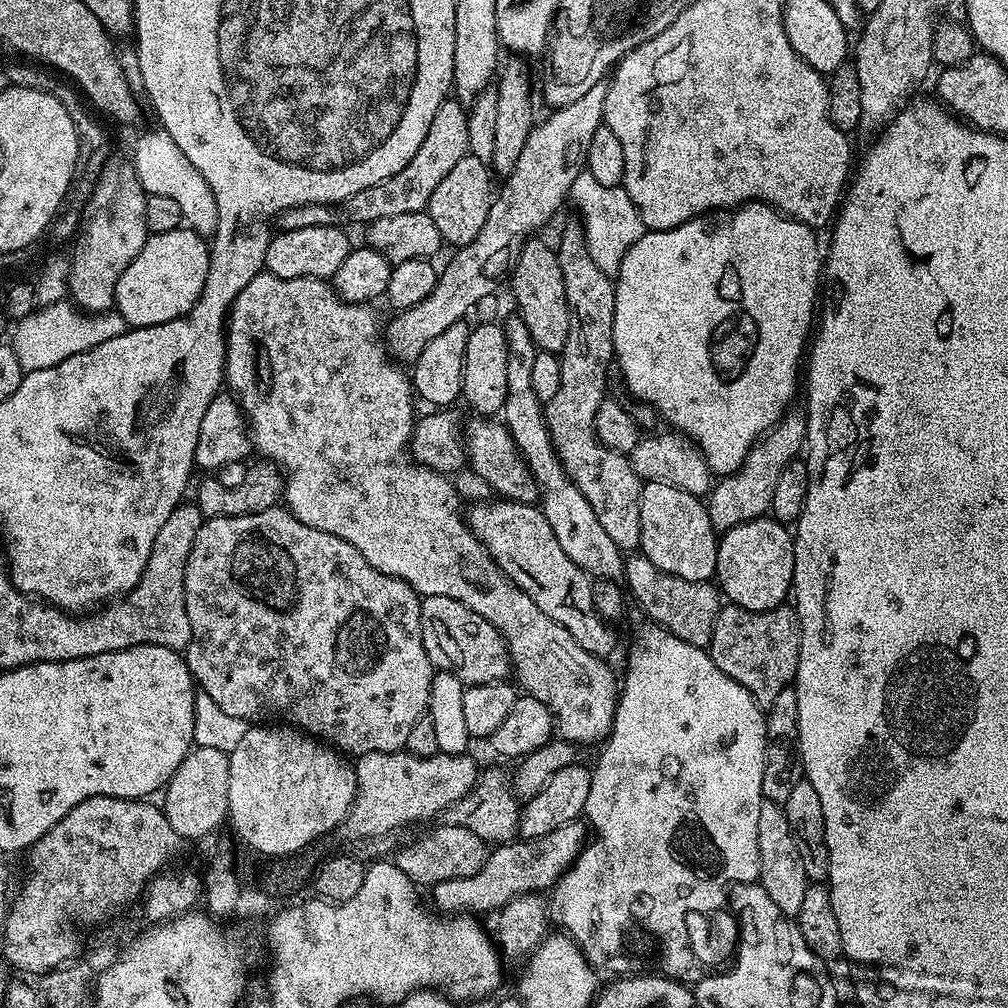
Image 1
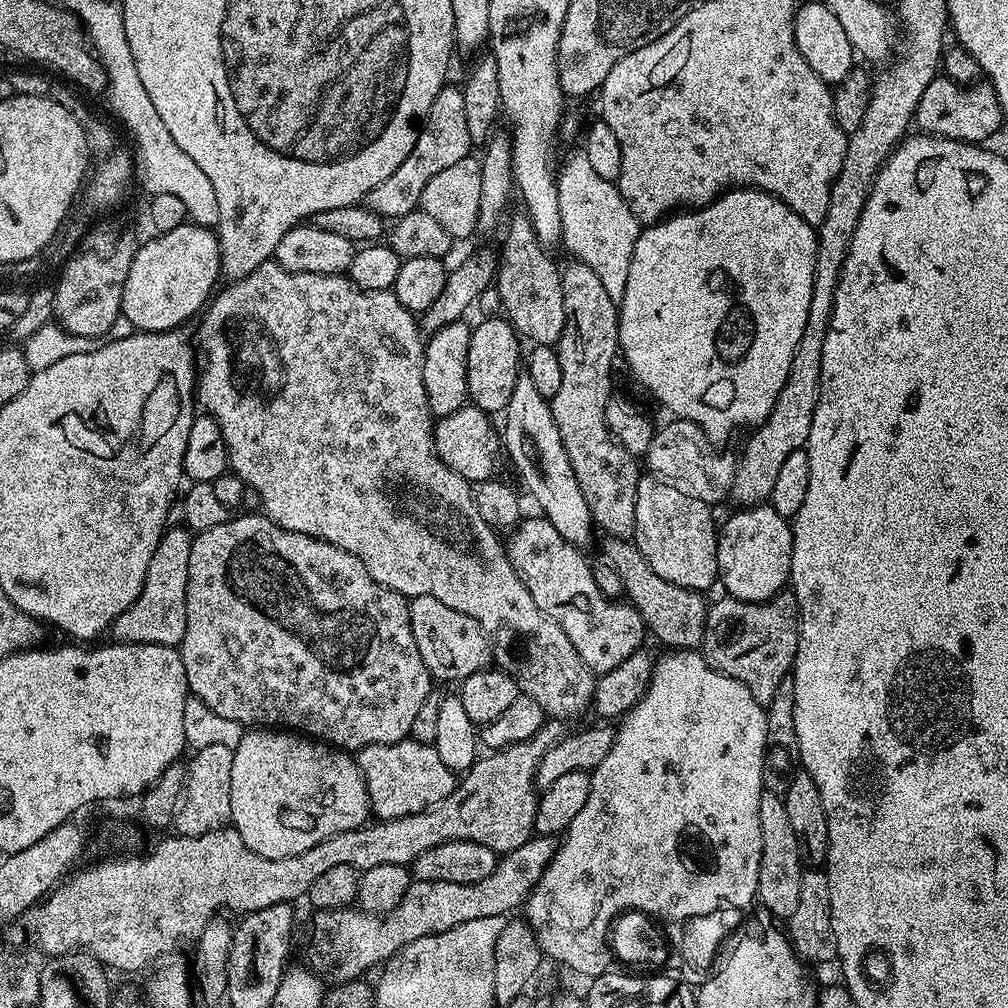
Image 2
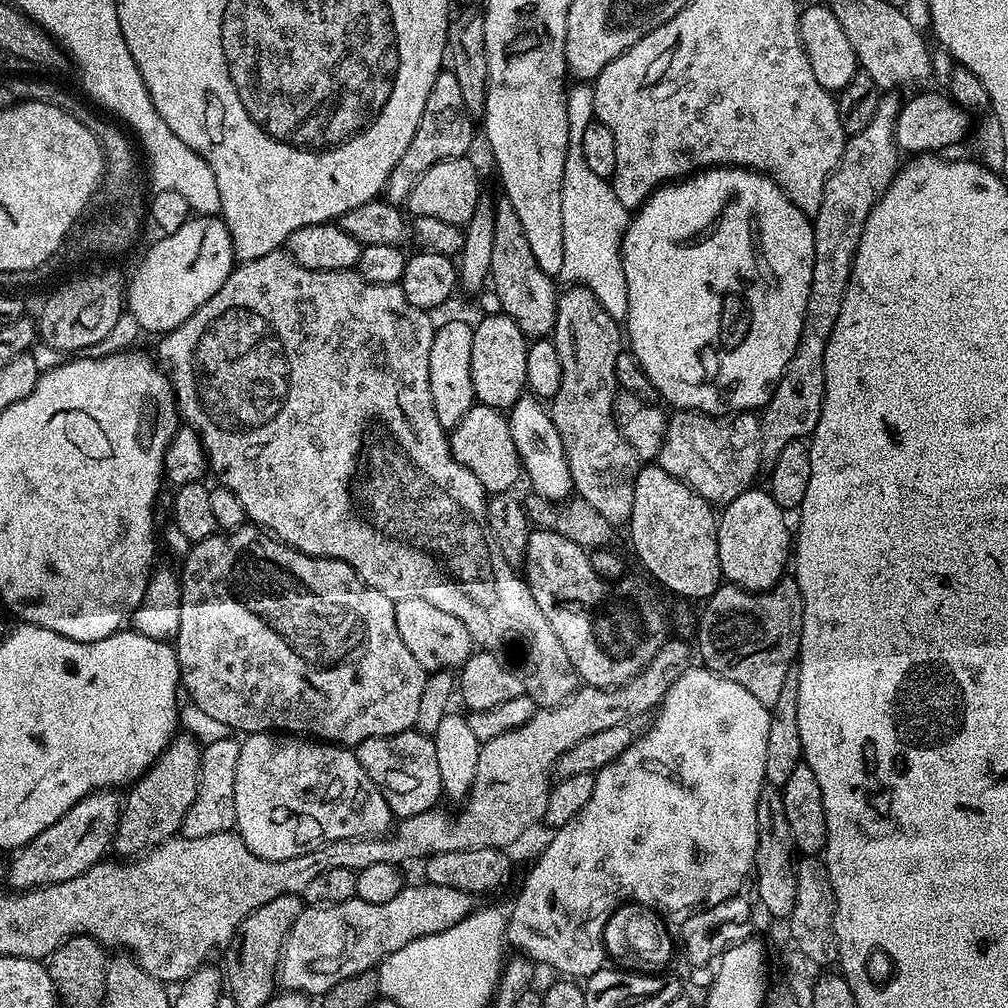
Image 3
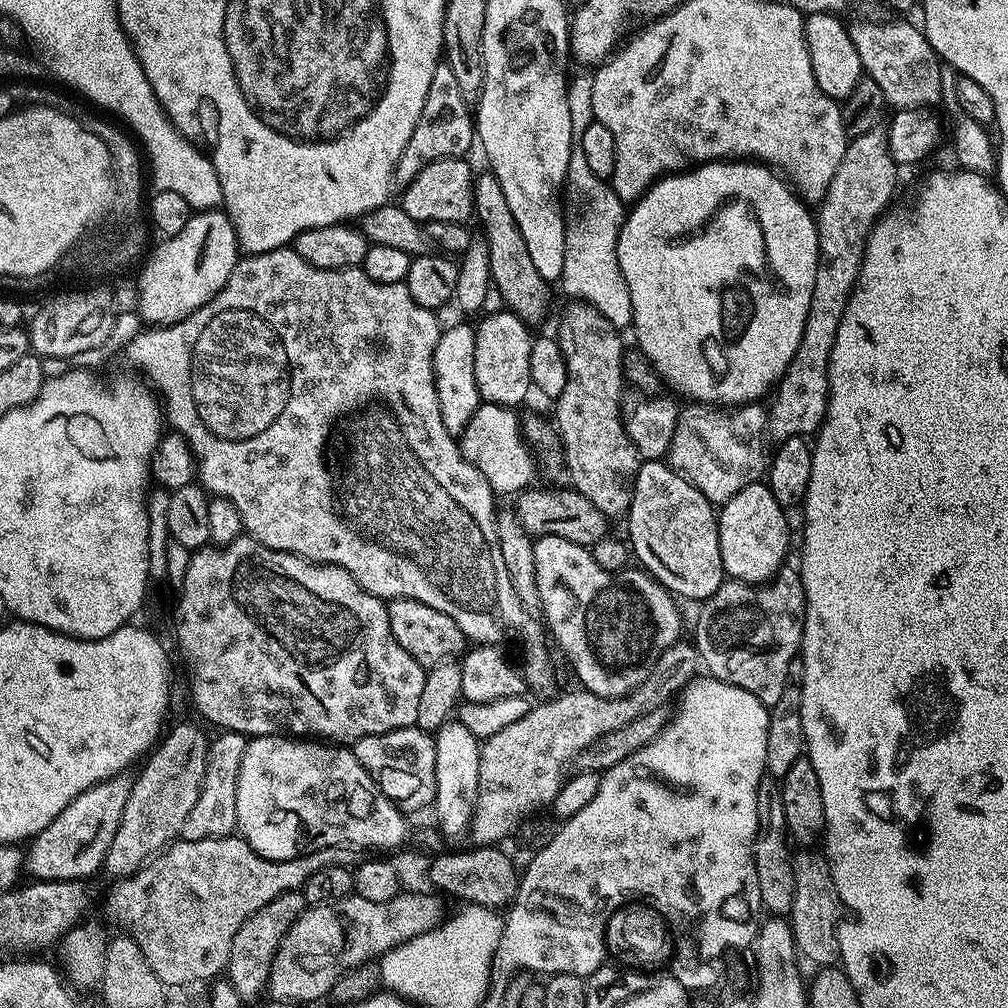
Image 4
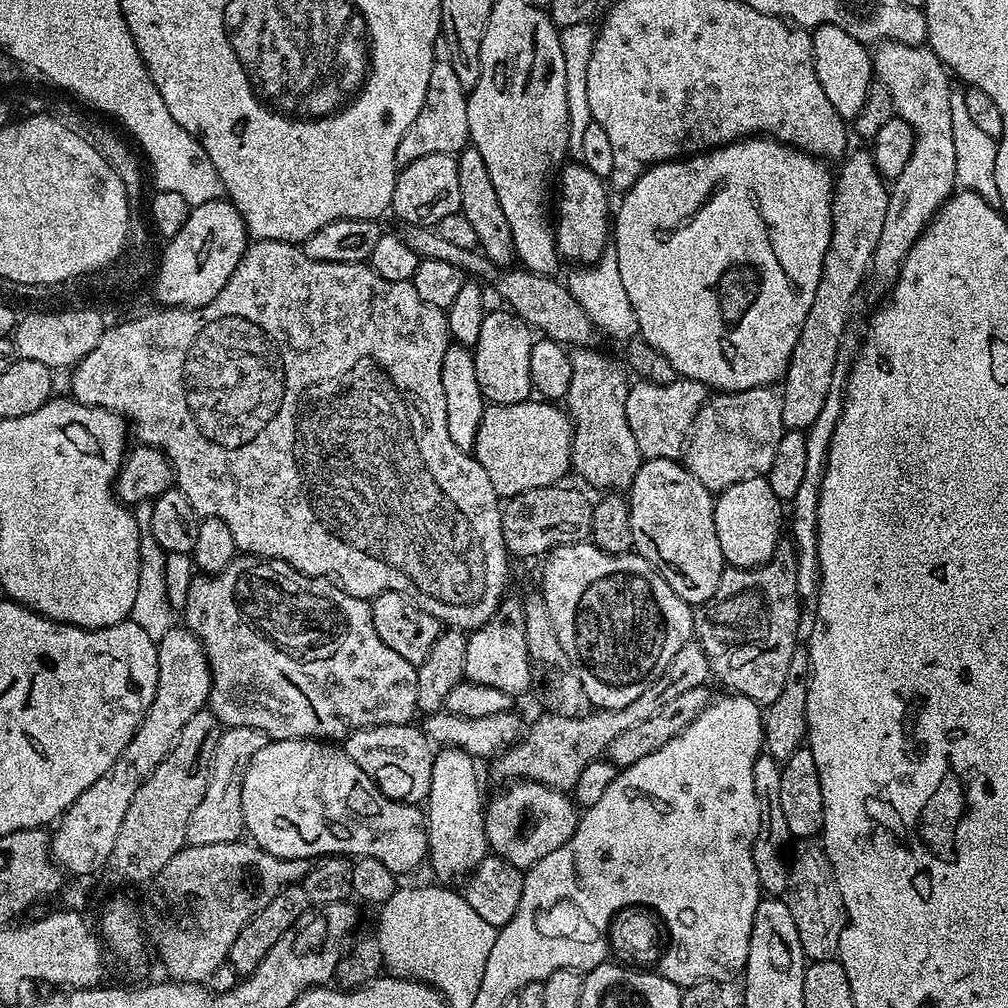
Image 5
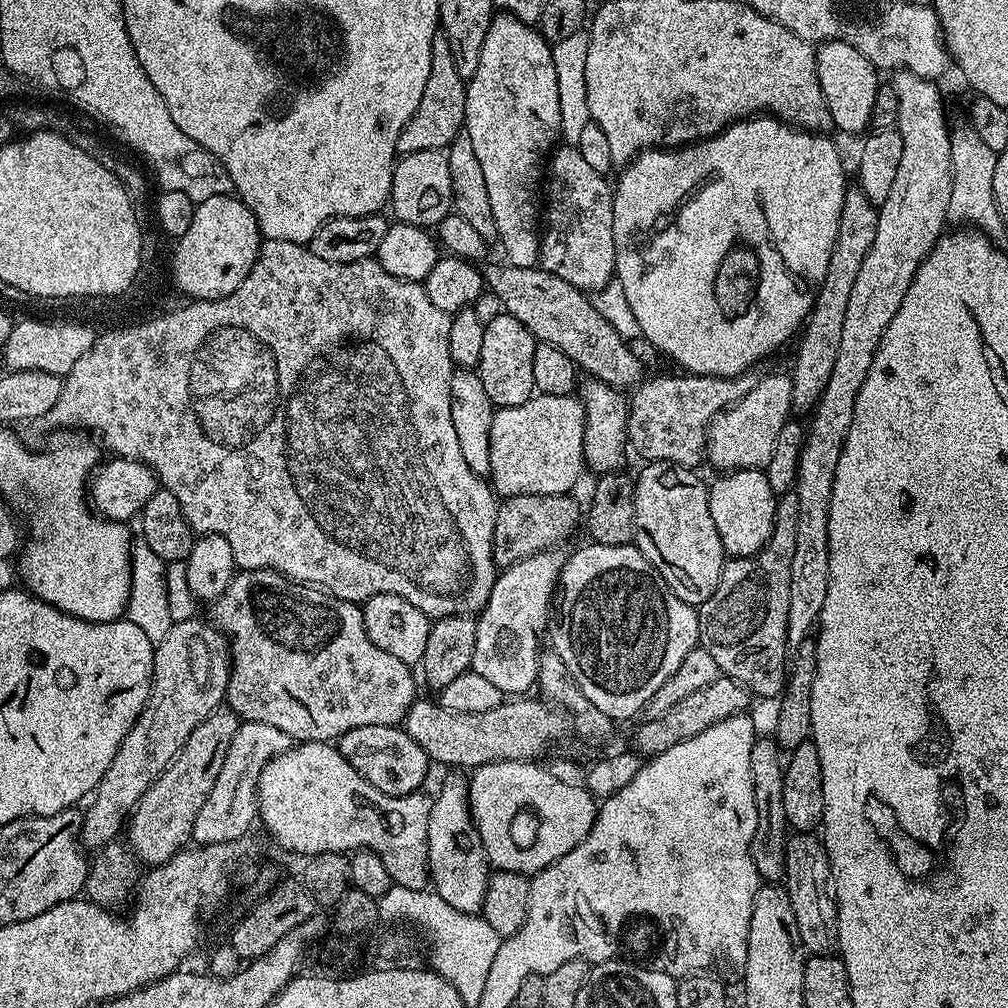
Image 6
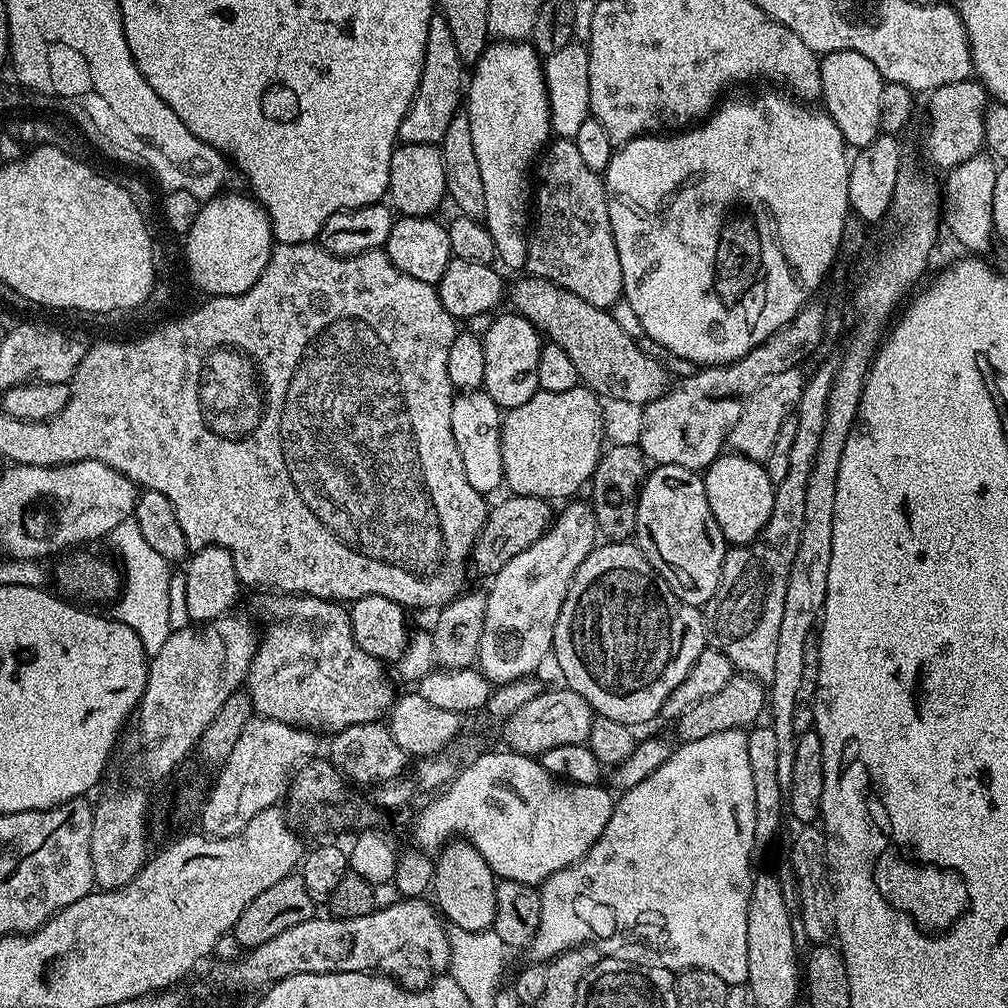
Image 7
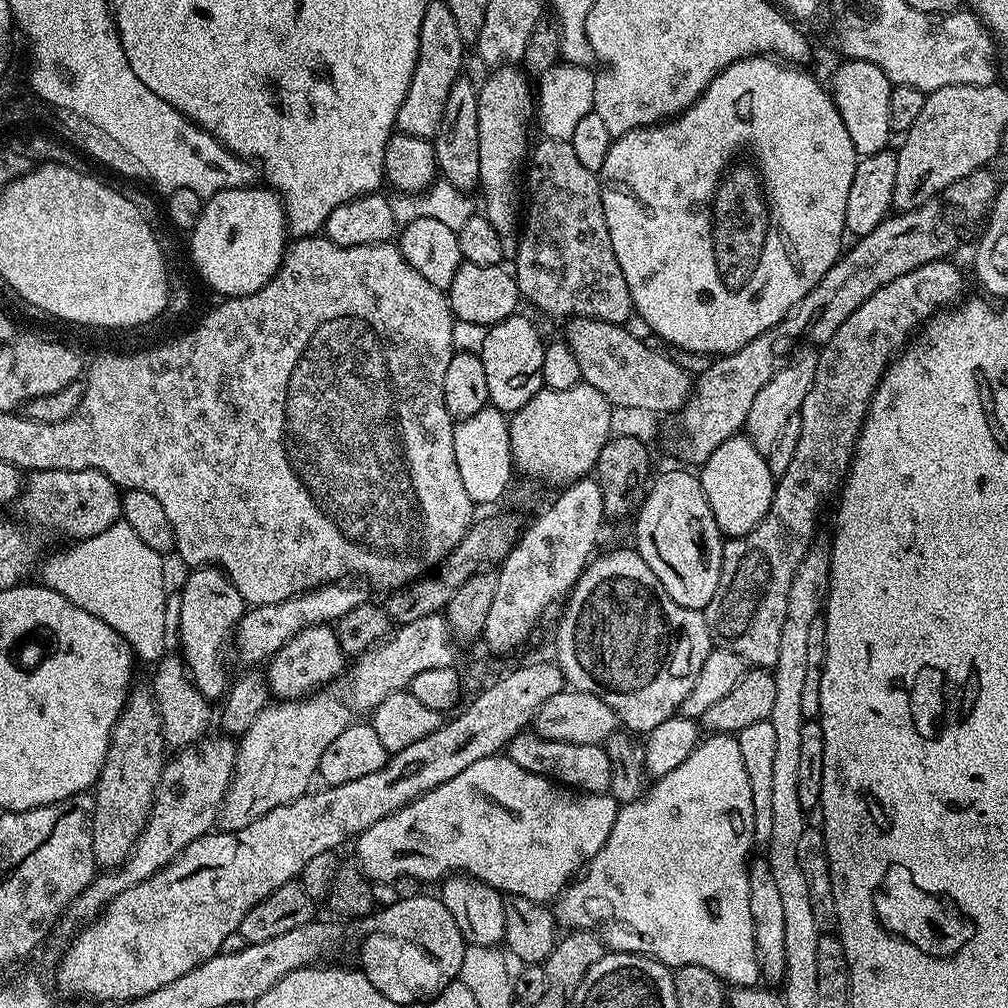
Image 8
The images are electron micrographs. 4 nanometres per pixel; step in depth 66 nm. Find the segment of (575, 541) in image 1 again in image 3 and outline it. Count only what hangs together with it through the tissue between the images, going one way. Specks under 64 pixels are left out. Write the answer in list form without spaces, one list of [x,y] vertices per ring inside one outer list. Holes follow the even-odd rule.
[[[525,394],[512,404],[507,417],[523,475],[532,483],[531,491],[547,500],[559,502],[569,499],[574,492],[570,466],[566,462],[562,438],[558,434],[558,426],[554,426],[551,411],[537,397]]]

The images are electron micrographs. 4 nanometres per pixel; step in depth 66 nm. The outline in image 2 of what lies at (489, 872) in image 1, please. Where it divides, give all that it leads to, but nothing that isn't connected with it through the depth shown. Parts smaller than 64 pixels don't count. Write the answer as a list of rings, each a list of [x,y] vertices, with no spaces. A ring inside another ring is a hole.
[[[533,835],[518,850],[505,852],[496,861],[496,869],[482,882],[473,884],[459,884],[445,880],[418,880],[413,879],[408,887],[403,889],[402,902],[396,904],[391,912],[377,914],[366,912],[359,907],[335,908],[333,912],[315,913],[312,920],[312,940],[316,943],[316,952],[320,961],[314,965],[317,973],[329,976],[332,982],[355,981],[363,977],[363,972],[368,972],[372,967],[383,965],[398,950],[402,950],[410,942],[423,936],[433,936],[439,932],[450,930],[454,926],[462,926],[462,922],[474,922],[474,918],[494,918],[495,916],[507,917],[516,907],[523,905],[534,890],[538,878],[546,870],[556,852],[557,841],[550,836]]]

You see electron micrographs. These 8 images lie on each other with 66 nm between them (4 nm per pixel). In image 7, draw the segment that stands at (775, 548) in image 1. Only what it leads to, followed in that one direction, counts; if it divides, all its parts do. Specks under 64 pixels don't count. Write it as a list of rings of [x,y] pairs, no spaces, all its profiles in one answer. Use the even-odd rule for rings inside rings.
[[[721,454],[703,473],[703,477],[714,522],[718,522],[725,541],[735,546],[756,539],[770,518],[770,510],[774,510],[776,485],[768,477],[767,467],[761,461],[745,456]]]

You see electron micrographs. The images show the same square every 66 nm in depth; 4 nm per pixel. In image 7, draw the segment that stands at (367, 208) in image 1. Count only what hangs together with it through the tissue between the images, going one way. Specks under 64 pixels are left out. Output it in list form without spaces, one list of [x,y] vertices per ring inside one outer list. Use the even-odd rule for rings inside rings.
[[[433,15],[426,34],[426,54],[422,66],[422,78],[418,90],[410,102],[408,112],[402,118],[398,137],[402,144],[435,144],[446,134],[446,126],[461,111],[462,89],[466,84],[466,68],[458,58],[458,49],[454,47],[454,38],[450,26],[442,15]]]

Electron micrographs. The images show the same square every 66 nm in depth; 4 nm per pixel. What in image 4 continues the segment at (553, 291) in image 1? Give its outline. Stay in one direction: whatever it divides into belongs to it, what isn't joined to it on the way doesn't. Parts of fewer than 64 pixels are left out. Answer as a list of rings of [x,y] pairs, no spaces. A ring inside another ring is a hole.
[[[490,170],[475,177],[472,185],[472,207],[475,219],[480,219],[480,228],[484,245],[488,247],[488,257],[490,258],[490,274],[492,283],[498,290],[502,290],[507,311],[513,312],[517,320],[523,320],[529,326],[535,326],[540,319],[548,312],[548,288],[549,281],[538,274],[534,267],[534,262],[530,259],[530,254],[526,251],[526,242],[522,239],[522,232],[518,230],[518,222],[514,222],[514,214],[510,214],[510,206],[506,202],[506,197],[502,195],[502,186],[498,186],[498,178]]]

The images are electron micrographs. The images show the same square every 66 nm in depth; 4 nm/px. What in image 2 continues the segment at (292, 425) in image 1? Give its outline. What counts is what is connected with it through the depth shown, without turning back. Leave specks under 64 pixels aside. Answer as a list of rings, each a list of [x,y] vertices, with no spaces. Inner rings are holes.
[[[275,259],[267,260],[265,264],[258,266],[258,270],[250,270],[250,274],[246,274],[240,280],[231,281],[227,286],[229,288],[221,287],[219,291],[211,297],[210,303],[203,313],[203,316],[205,315],[204,321],[200,324],[200,344],[198,343],[198,348],[202,353],[202,371],[198,376],[198,400],[202,405],[203,411],[207,413],[207,415],[215,418],[218,422],[218,426],[222,430],[222,438],[228,447],[229,469],[235,472],[238,478],[242,478],[244,485],[251,489],[251,491],[253,488],[253,490],[260,495],[260,504],[264,507],[261,508],[263,515],[269,516],[275,524],[282,526],[286,530],[294,530],[298,534],[306,534],[307,536],[318,538],[319,540],[325,540],[334,546],[338,546],[342,550],[346,550],[350,554],[354,554],[360,559],[362,566],[366,566],[366,570],[370,574],[370,578],[374,578],[374,582],[378,582],[382,586],[386,586],[395,592],[400,592],[406,598],[411,598],[413,596],[433,596],[434,598],[438,598],[438,602],[446,602],[446,606],[454,606],[454,610],[462,610],[462,614],[470,614],[470,618],[474,618],[482,626],[482,630],[488,633],[489,637],[494,641],[495,647],[498,649],[498,660],[500,656],[500,660],[504,664],[512,664],[515,662],[516,648],[512,643],[514,643],[516,639],[520,639],[520,661],[516,664],[514,675],[516,678],[516,685],[522,689],[523,695],[530,697],[534,702],[538,702],[538,706],[542,706],[544,713],[552,718],[560,718],[556,716],[580,716],[587,708],[589,711],[594,704],[597,677],[582,662],[582,658],[578,658],[578,654],[574,650],[570,638],[566,638],[562,626],[558,626],[546,614],[542,614],[542,610],[538,610],[538,602],[534,602],[530,590],[526,590],[526,586],[518,578],[514,566],[507,558],[505,545],[502,543],[502,540],[496,537],[499,536],[497,529],[488,525],[482,518],[482,514],[478,514],[476,494],[473,485],[469,483],[469,481],[463,480],[458,474],[454,474],[454,470],[450,470],[450,466],[446,466],[442,463],[438,458],[438,454],[434,451],[434,438],[432,437],[434,417],[428,410],[426,386],[422,382],[422,362],[424,361],[424,346],[426,340],[422,335],[421,325],[418,323],[417,317],[413,312],[406,310],[406,306],[402,306],[402,302],[398,302],[398,298],[391,290],[361,290],[351,278],[344,274],[339,276],[298,274],[297,272],[286,270],[281,264],[276,263]]]

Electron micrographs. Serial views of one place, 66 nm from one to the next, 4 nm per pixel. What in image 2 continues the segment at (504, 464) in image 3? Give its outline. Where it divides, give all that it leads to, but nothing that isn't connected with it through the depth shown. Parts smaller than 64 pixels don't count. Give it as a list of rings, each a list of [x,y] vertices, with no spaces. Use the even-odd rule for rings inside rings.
[[[469,402],[454,410],[454,414],[441,416],[435,421],[432,429],[434,451],[441,462],[450,466],[450,470],[454,470],[454,474],[463,480],[479,482],[493,479],[497,475],[496,467],[500,464],[500,456],[502,460],[502,436],[497,425],[496,428],[492,425],[492,420],[489,413],[475,408]]]

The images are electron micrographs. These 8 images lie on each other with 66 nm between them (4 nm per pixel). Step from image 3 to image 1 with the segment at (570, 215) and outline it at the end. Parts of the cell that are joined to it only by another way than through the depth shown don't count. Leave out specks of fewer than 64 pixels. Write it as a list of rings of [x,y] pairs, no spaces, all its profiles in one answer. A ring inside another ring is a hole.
[[[585,170],[574,178],[574,184],[570,193],[570,204],[580,211],[579,223],[584,229],[586,238],[586,250],[590,250],[590,258],[598,265],[607,276],[615,277],[622,266],[622,258],[626,258],[626,250],[638,242],[646,231],[642,218],[630,202],[630,194],[626,194],[623,186],[602,186],[602,182],[594,179],[594,174]]]

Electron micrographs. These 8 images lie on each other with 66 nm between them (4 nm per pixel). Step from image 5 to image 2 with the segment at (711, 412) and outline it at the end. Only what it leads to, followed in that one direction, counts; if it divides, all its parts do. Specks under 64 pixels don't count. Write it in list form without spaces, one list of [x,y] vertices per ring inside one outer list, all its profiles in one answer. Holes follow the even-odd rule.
[[[679,418],[669,419],[669,424],[664,424],[655,429],[652,434],[652,441],[648,447],[648,455],[646,463],[648,463],[647,471],[653,476],[658,476],[662,480],[674,483],[680,486],[684,492],[695,496],[704,504],[709,506],[724,499],[731,491],[734,474],[738,465],[737,457],[731,456],[730,453],[724,452],[728,450],[717,450],[712,443],[706,438],[706,434],[694,422],[689,420],[681,420]]]

